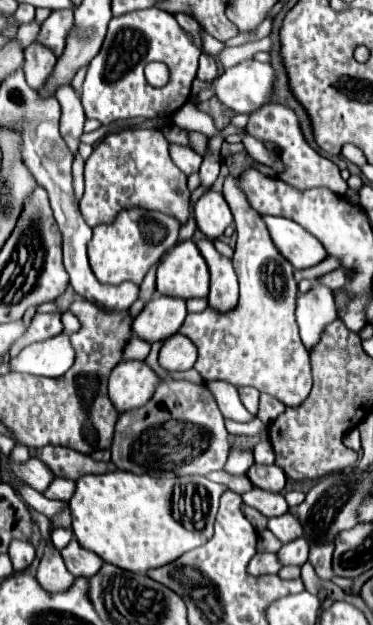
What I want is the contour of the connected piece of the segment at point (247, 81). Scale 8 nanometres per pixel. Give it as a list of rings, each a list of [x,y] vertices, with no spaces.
[[[242,60],[240,64],[226,68],[214,90],[222,104],[240,112],[252,114],[260,106],[268,104],[268,96],[274,82],[274,70],[270,64],[258,60]]]

